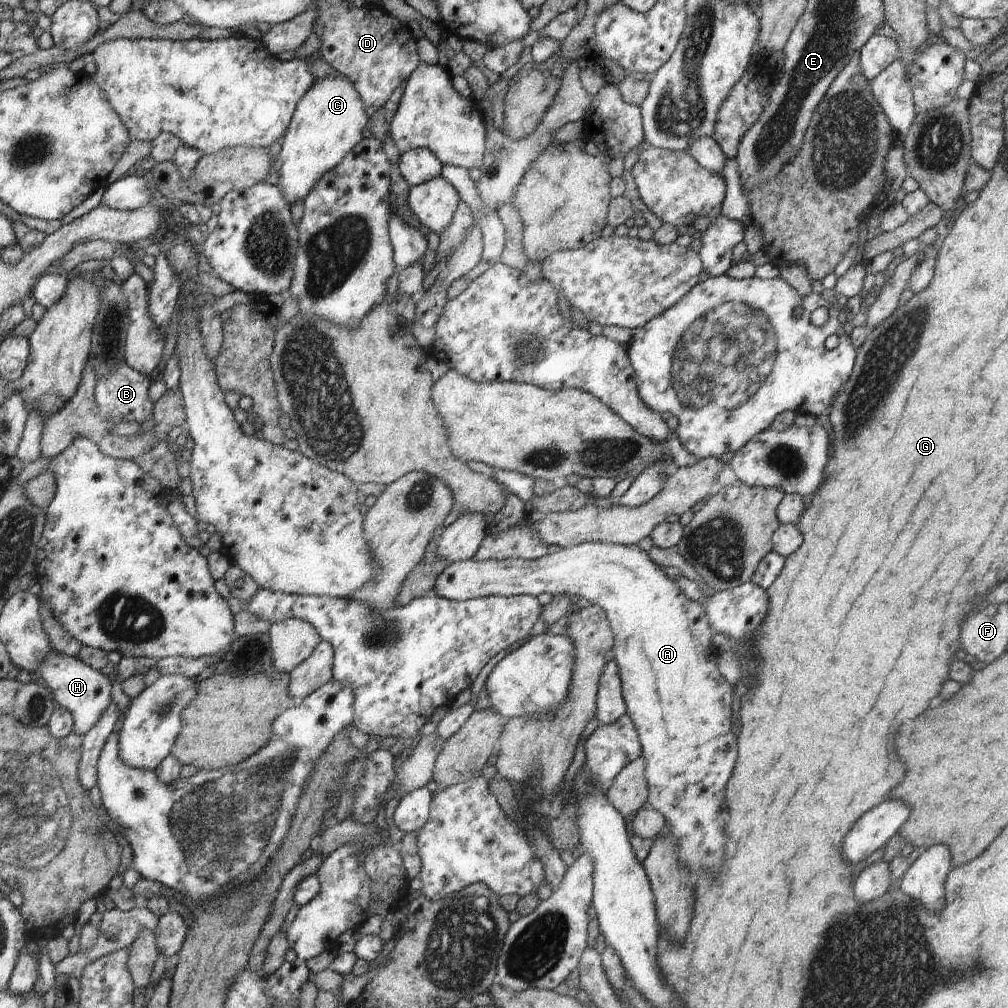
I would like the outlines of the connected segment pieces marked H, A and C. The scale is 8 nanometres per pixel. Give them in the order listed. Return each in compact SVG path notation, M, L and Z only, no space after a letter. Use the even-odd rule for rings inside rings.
M52 650L47 654L43 665L36 674L46 682L50 690L53 690L56 705L64 707L72 714L74 719L73 732L81 737L100 720L108 705L113 702L110 696L111 680L108 678L108 674L88 666L77 656L69 657Z
M592 541L590 543L582 543L572 545L571 547L562 547L562 550L554 552L554 554L544 555L542 558L534 560L526 559L504 559L477 561L476 559L468 559L455 563L447 563L445 569L436 577L434 585L435 594L438 597L450 598L450 600L468 600L470 598L484 598L484 596L498 595L502 597L532 595L537 597L539 594L568 595L573 599L578 599L581 603L598 605L607 614L614 635L614 660L617 662L619 675L621 678L621 691L623 699L627 704L626 715L628 715L634 726L636 727L640 744L643 748L643 758L645 759L645 777L647 780L647 804L652 806L660 814L664 815L667 824L670 824L671 834L678 845L679 859L689 868L690 874L702 873L700 870L708 868L710 872L718 870L722 860L724 860L724 820L722 820L722 800L724 800L724 786L728 782L728 778L732 776L734 770L734 762L736 762L736 746L737 736L732 733L732 696L736 688L732 686L721 674L717 665L720 651L712 646L712 635L715 633L709 625L706 613L703 611L701 604L690 600L682 594L682 591L676 586L676 583L668 578L664 571L654 561L640 549L638 545L615 545L612 543L601 543L600 541Z
M344 75L316 78L295 107L287 133L283 136L282 148L276 159L280 175L278 188L290 206L295 200L305 198L315 182L322 178L328 170L335 167L341 158L344 158L344 155L363 139L362 130L367 127L368 119L364 103L349 78Z

